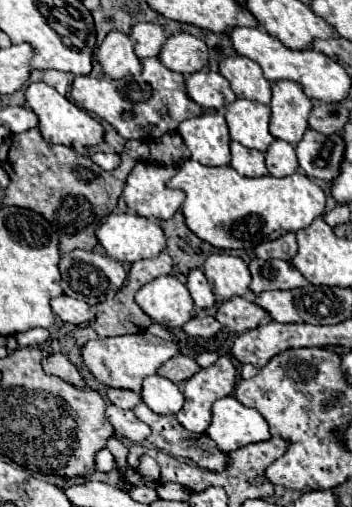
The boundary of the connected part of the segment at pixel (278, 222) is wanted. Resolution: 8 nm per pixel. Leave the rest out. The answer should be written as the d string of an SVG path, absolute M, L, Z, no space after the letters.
M188 159L178 167L178 173L166 187L184 191L186 199L182 213L188 229L218 249L250 251L262 241L272 241L310 225L326 209L326 193L304 173L294 173L282 179L270 175L250 179L240 177L230 165L204 167L198 161Z

